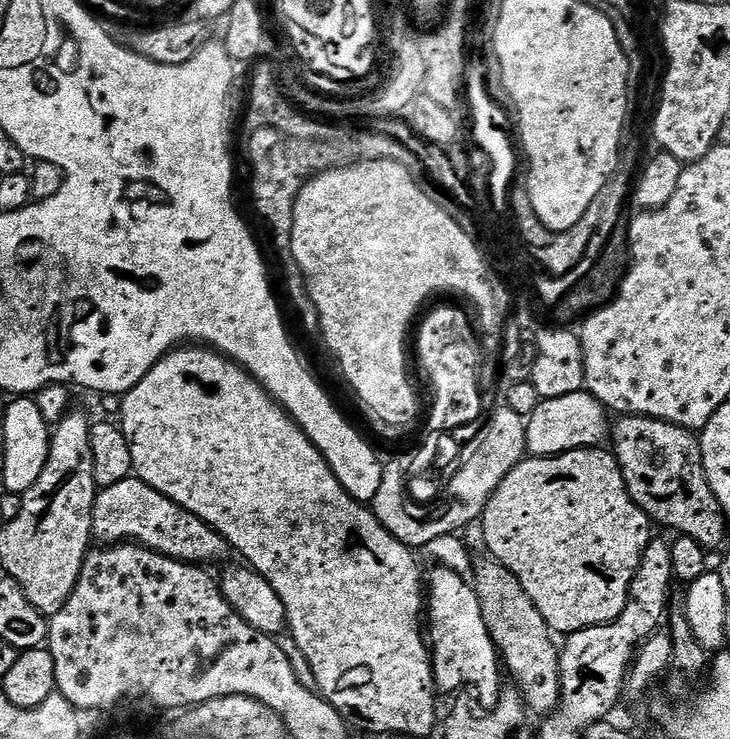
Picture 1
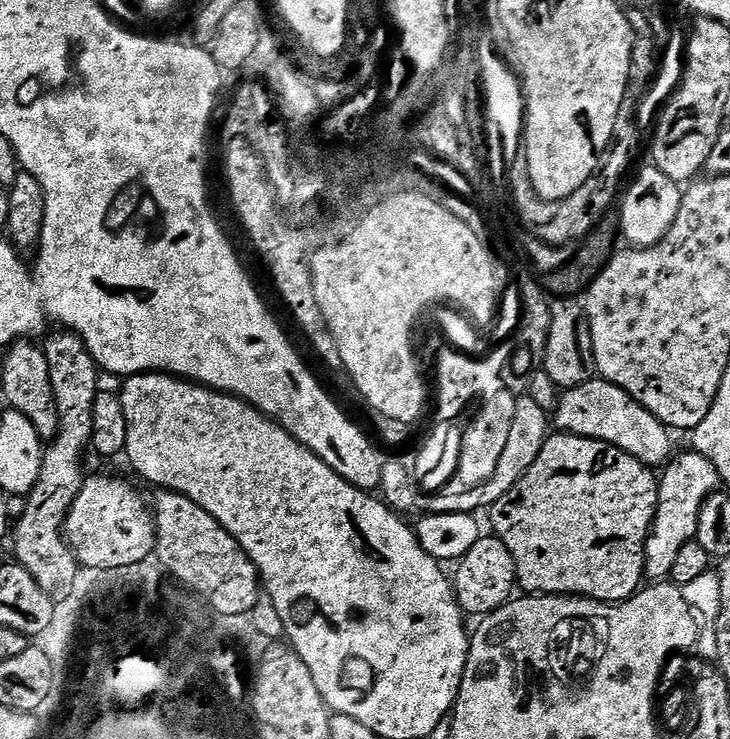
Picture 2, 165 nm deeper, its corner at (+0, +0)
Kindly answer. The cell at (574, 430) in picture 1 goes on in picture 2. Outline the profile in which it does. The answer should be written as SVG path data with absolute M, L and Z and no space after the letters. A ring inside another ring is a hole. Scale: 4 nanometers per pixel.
M593 378L582 386L567 389L555 410L554 424L559 431L568 432L571 436L594 438L610 446L618 446L618 450L638 458L651 468L665 465L674 454L671 429L665 427L630 394L626 394L626 390L608 380Z

